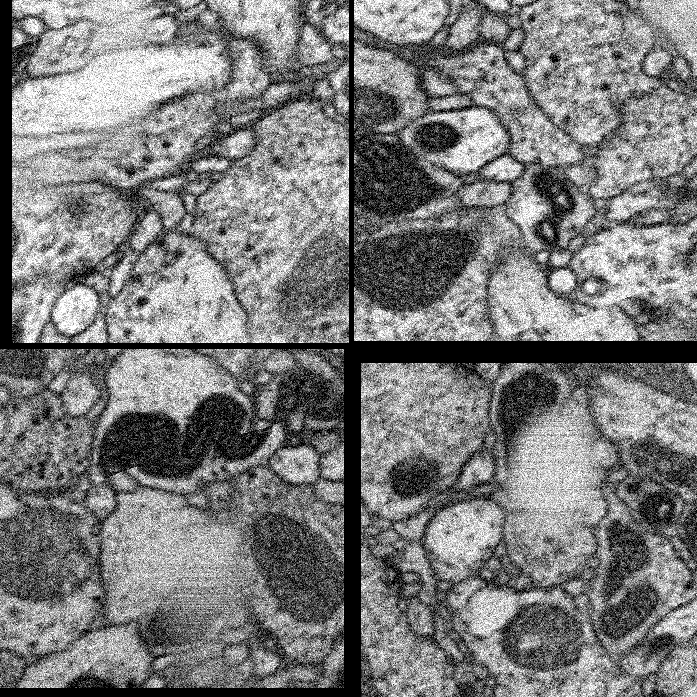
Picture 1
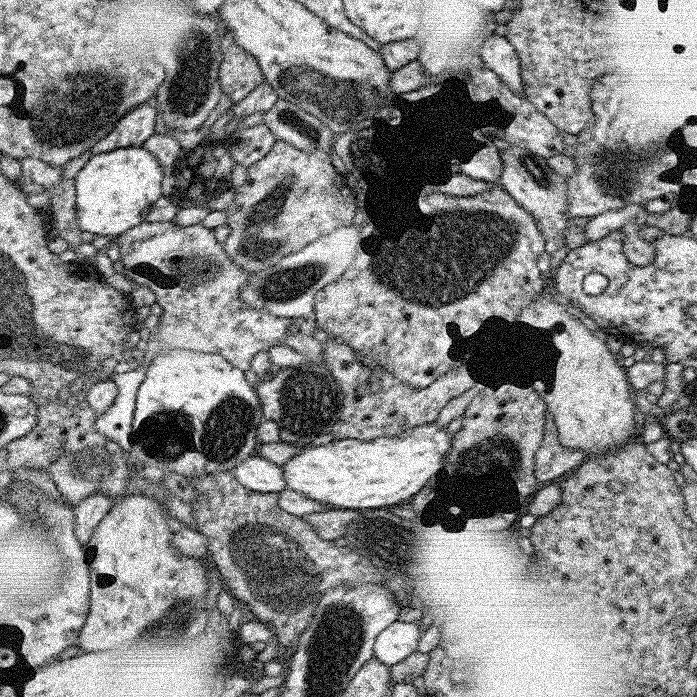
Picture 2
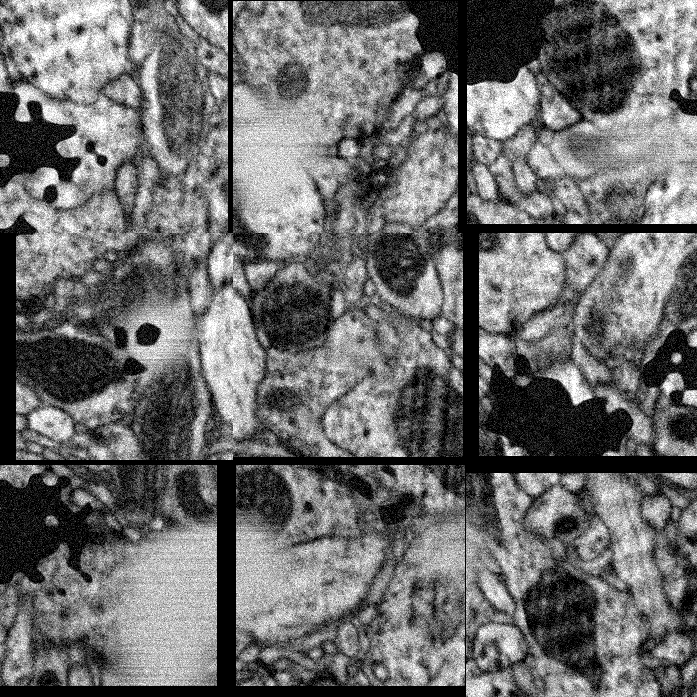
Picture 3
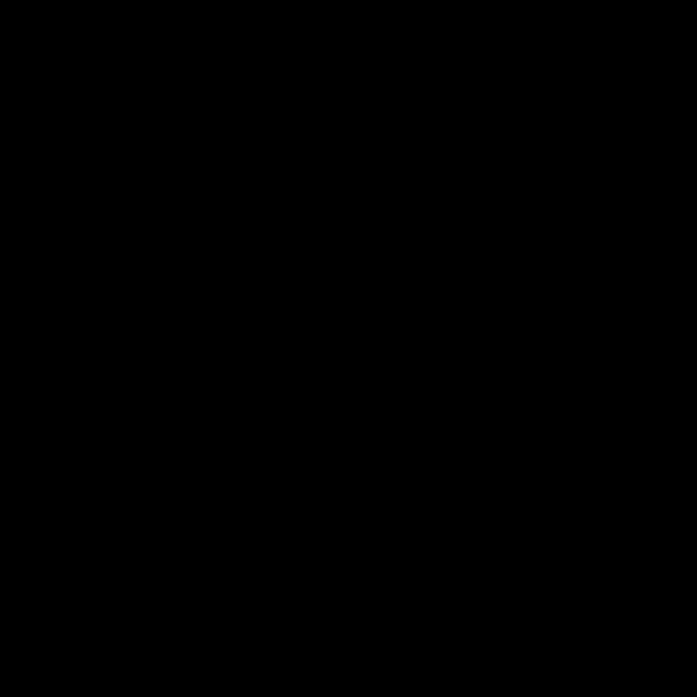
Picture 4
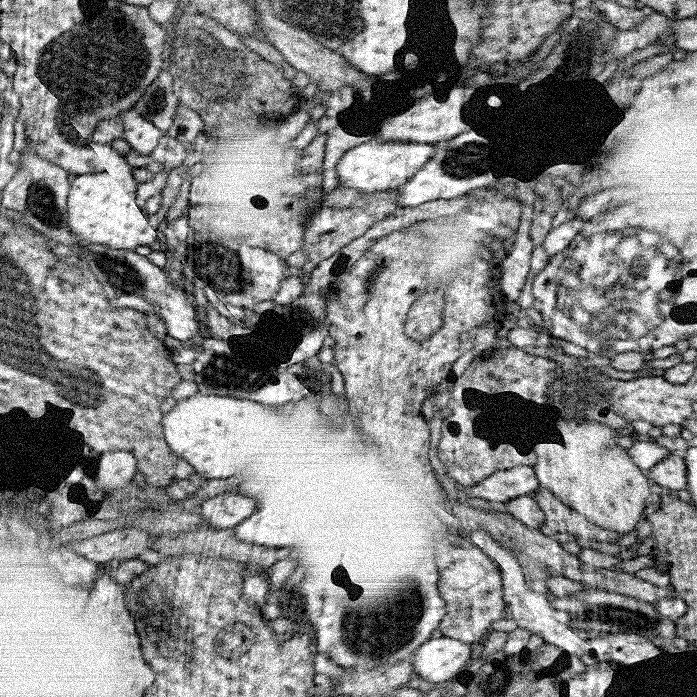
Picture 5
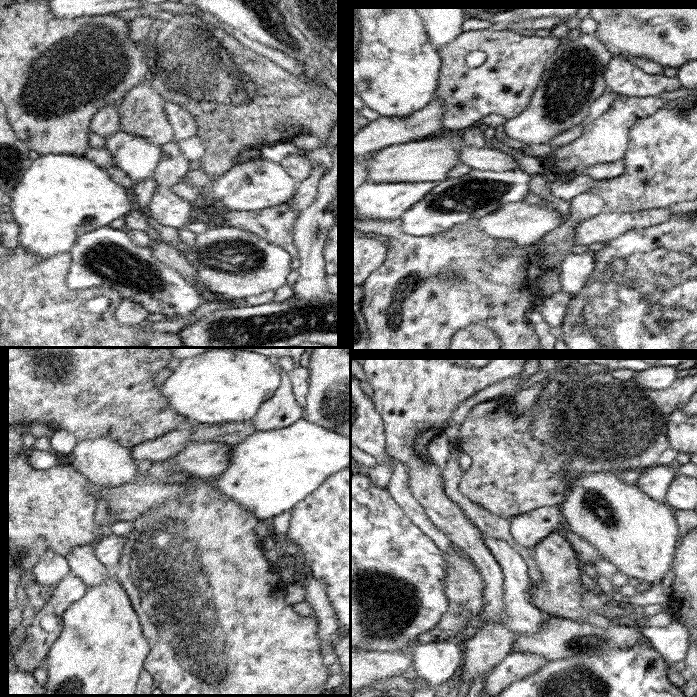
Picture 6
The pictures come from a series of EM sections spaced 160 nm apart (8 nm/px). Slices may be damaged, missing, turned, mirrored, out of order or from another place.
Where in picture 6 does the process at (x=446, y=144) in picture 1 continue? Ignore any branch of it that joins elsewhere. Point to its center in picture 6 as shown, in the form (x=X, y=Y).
(x=381, y=201)

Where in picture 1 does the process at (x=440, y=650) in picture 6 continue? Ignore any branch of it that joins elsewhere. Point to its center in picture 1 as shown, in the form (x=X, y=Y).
(x=76, y=311)

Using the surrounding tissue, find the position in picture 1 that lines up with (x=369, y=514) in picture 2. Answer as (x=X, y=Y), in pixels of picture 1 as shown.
(x=61, y=157)

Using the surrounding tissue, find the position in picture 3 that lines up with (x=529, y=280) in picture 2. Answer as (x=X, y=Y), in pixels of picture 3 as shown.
(x=435, y=510)

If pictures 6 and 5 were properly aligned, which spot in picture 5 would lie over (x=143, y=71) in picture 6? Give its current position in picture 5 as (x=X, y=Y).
(x=155, y=65)

